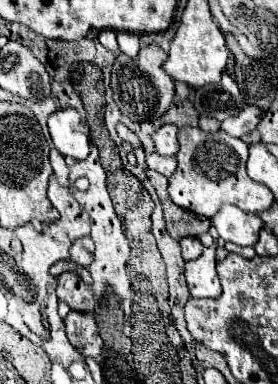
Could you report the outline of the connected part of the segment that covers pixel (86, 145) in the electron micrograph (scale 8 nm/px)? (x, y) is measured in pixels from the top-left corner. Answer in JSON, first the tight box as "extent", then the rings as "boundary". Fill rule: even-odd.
{"extent":[49,108,91,160],"boundary":[[[73,108],[57,110],[49,116],[49,134],[53,146],[75,160],[85,160],[91,150],[91,140],[87,134],[79,134],[79,114]]]}

